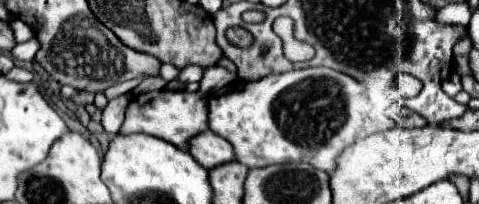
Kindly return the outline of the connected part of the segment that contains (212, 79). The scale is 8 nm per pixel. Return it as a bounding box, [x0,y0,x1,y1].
[199,66,237,94]

